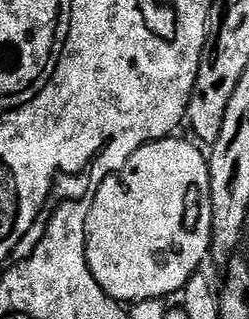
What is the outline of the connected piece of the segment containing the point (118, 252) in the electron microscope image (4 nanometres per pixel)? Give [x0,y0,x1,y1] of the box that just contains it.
[85,135,212,302]

